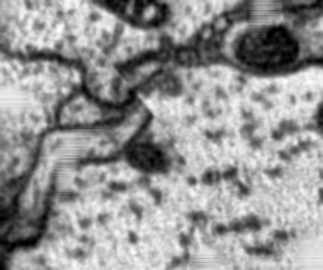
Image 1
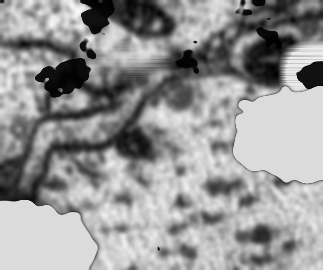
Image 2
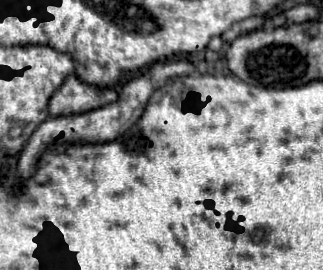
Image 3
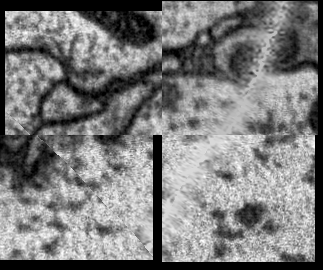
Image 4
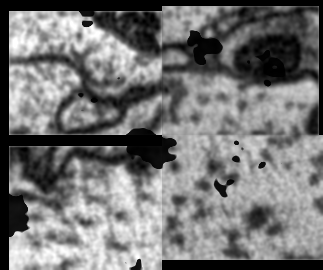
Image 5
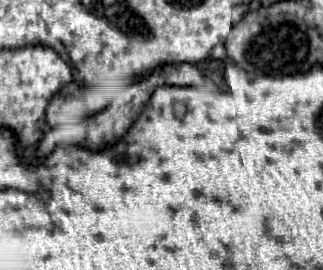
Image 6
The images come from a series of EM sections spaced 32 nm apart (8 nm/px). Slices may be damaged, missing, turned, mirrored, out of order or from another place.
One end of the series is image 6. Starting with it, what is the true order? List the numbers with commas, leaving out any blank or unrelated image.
6, 5, 4, 3, 2, 1

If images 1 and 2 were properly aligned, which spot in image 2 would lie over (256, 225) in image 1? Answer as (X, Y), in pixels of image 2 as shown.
(265, 235)

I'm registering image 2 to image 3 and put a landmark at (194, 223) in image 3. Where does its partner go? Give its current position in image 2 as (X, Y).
(195, 222)

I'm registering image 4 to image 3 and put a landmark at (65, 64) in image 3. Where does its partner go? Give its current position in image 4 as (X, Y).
(58, 72)

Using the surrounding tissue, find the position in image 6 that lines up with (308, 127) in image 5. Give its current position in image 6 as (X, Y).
(317, 123)

